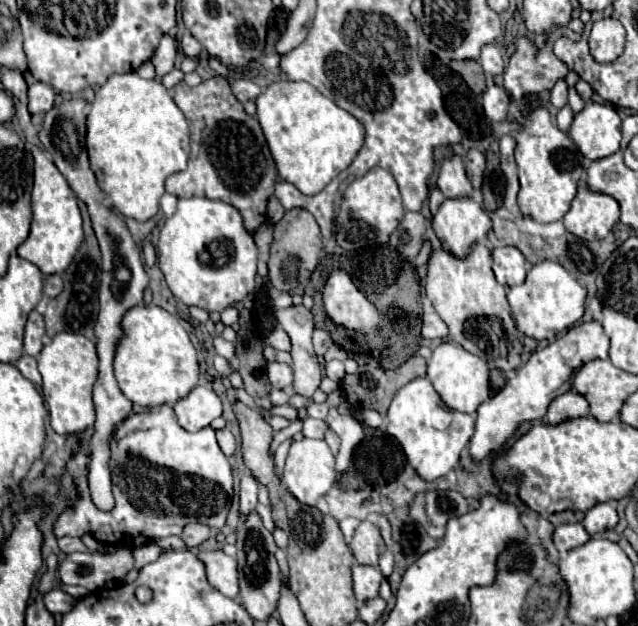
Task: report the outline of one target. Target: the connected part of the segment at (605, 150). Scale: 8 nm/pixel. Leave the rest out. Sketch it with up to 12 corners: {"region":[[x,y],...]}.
{"region":[[591,101],[569,135],[587,159],[619,151],[621,117]]}

